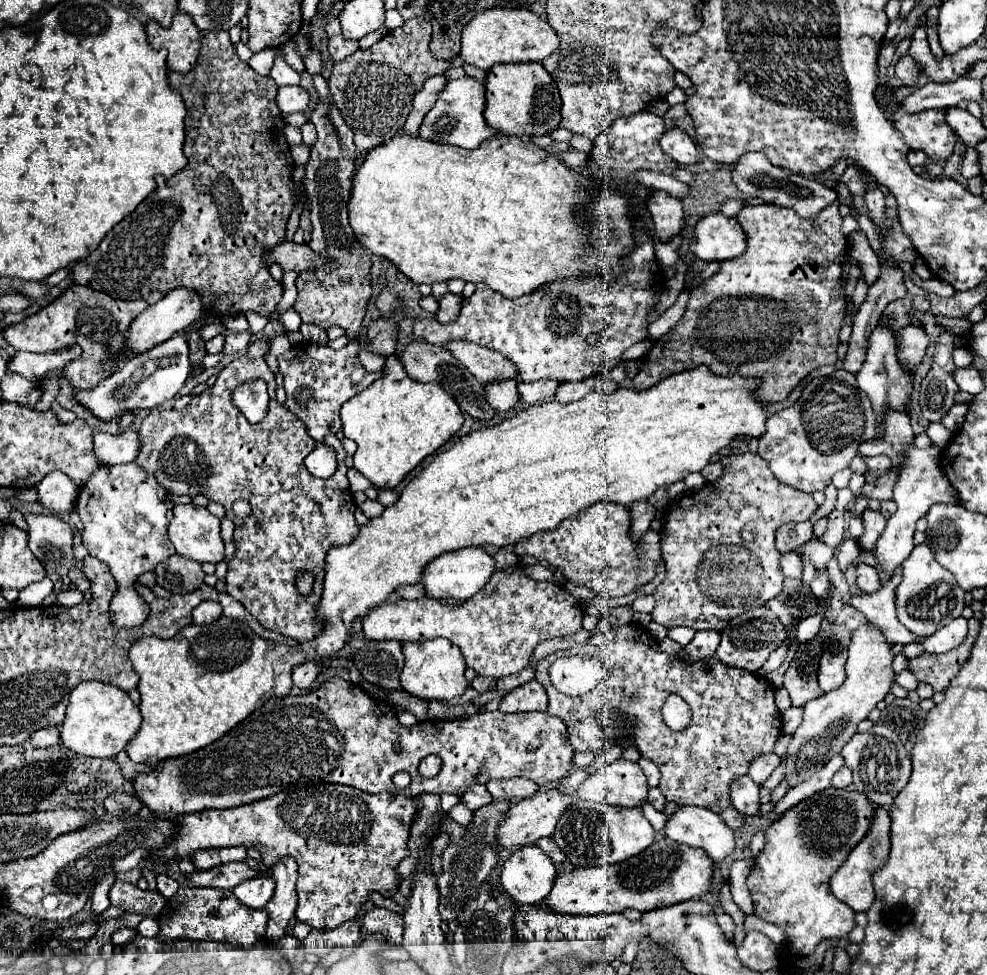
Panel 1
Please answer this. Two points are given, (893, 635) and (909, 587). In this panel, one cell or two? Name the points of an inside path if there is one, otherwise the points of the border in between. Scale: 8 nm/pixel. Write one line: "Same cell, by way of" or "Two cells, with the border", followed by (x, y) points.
Two cells, with the border (902, 566), (902, 579), (895, 591), (896, 616), (911, 635)

